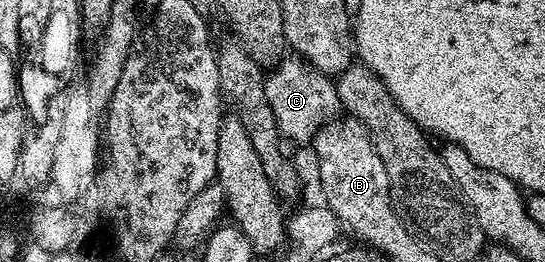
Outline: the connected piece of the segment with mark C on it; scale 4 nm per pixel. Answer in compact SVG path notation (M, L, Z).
M280 58L274 64L276 67L266 72L265 97L269 97L269 105L273 105L273 117L277 117L280 136L284 140L292 139L295 143L310 144L315 133L331 118L340 114L339 94L334 82L320 71L314 70L306 59L290 58Z

